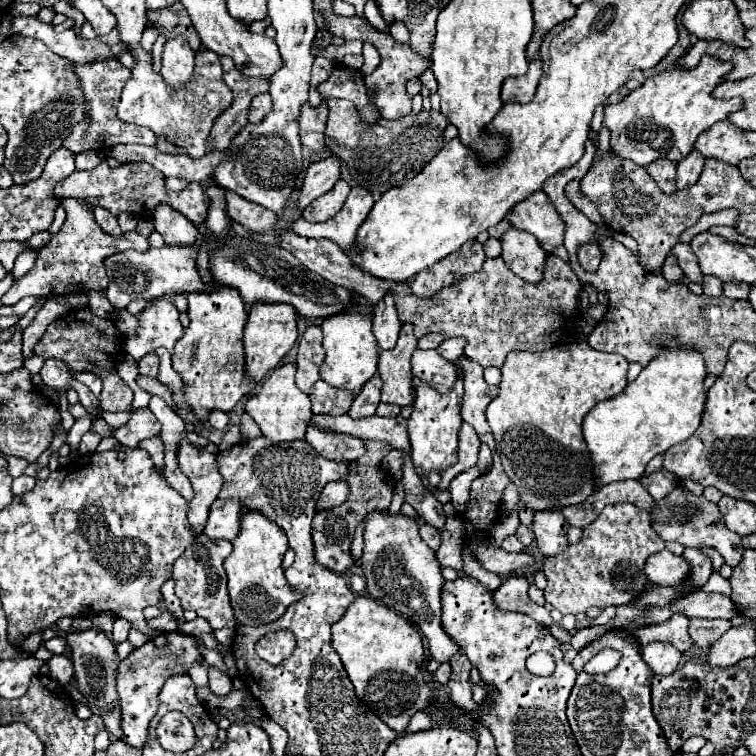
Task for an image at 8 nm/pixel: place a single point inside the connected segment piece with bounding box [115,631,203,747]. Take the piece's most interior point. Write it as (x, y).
(142, 674)

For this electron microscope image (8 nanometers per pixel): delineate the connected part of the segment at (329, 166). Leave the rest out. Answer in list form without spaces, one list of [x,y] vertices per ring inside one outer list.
[[[329,155],[317,163],[311,163],[307,169],[307,177],[305,183],[301,187],[301,195],[299,195],[299,209],[303,211],[313,199],[317,199],[319,195],[327,193],[333,189],[333,185],[339,181],[341,177],[341,161],[335,155]]]

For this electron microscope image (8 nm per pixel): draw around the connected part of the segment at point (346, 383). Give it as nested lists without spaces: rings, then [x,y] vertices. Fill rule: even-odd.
[[[355,293],[355,309],[347,309],[347,313],[339,313],[339,317],[327,317],[327,321],[321,323],[325,347],[325,363],[321,365],[323,381],[337,389],[351,389],[359,393],[365,381],[377,373],[379,345],[375,345],[375,335],[371,333],[373,313],[375,305],[367,301],[367,297],[359,297],[359,293]]]

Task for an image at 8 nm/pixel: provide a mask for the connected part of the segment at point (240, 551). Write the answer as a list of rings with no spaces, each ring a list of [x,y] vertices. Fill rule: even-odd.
[[[253,509],[243,511],[243,517],[239,517],[239,527],[239,535],[231,541],[233,551],[223,563],[229,577],[229,597],[237,625],[261,625],[275,621],[293,601],[301,597],[287,587],[287,579],[281,569],[281,559],[289,549],[287,537],[279,529],[279,525],[269,521],[269,517],[261,517],[261,513]],[[253,587],[261,587],[263,591],[247,591]]]

